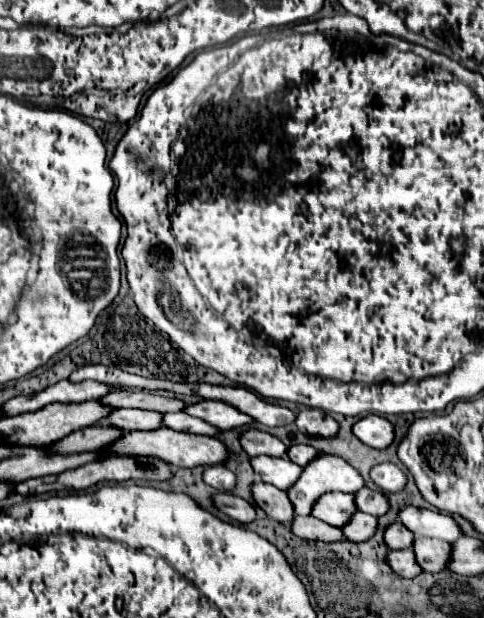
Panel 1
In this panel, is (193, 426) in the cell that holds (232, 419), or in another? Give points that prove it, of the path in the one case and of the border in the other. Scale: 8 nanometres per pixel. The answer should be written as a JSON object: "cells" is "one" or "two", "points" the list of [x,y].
{"cells":"two","points":[[182,411],[186,412],[189,416],[194,416],[196,419],[204,420],[204,423],[211,424],[212,427],[215,427],[220,431]]}

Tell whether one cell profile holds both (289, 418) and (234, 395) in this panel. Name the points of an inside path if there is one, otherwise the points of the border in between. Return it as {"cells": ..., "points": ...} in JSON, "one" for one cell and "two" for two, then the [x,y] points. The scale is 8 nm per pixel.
{"cells":"one","points":[[262,411]]}

